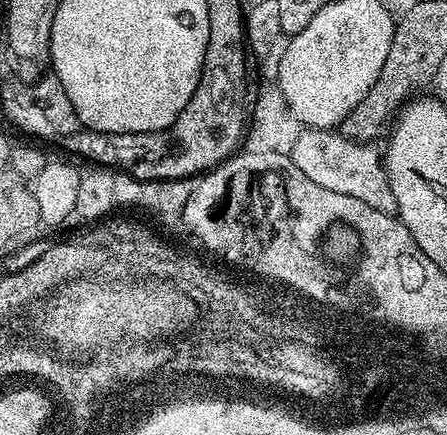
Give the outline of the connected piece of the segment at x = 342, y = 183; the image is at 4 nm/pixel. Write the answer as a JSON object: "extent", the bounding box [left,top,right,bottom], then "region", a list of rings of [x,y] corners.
{"extent":[294,129,396,215],"region":[[[317,129],[313,134],[304,135],[297,144],[296,159],[294,165],[310,177],[310,181],[322,185],[322,189],[331,189],[334,193],[346,193],[346,197],[358,197],[358,201],[370,205],[370,209],[378,209],[387,215],[396,215],[396,202],[394,201],[394,189],[388,180],[388,169],[384,166],[381,152],[375,151],[375,146],[356,143],[353,139],[346,138],[336,129]]]}

